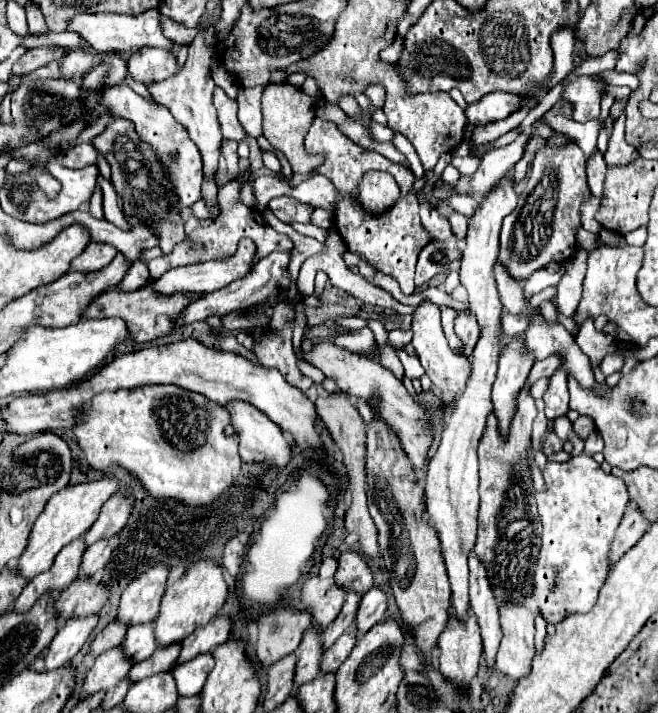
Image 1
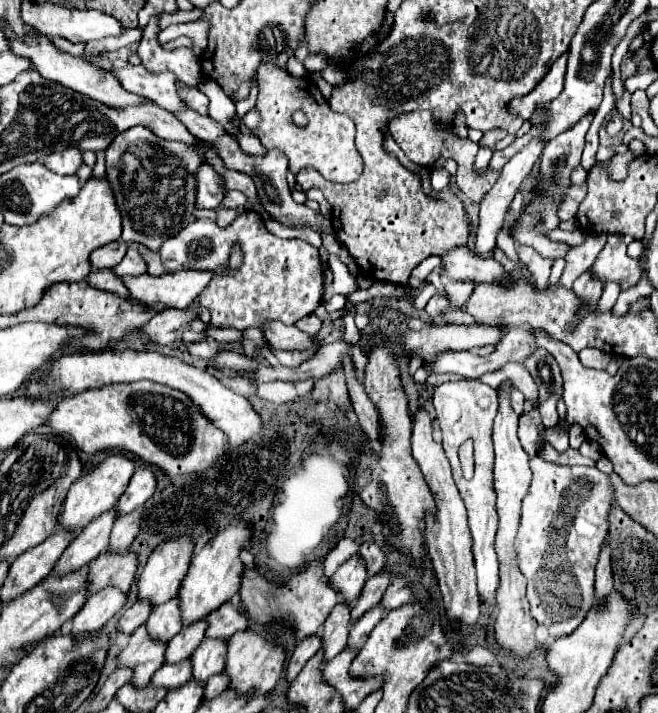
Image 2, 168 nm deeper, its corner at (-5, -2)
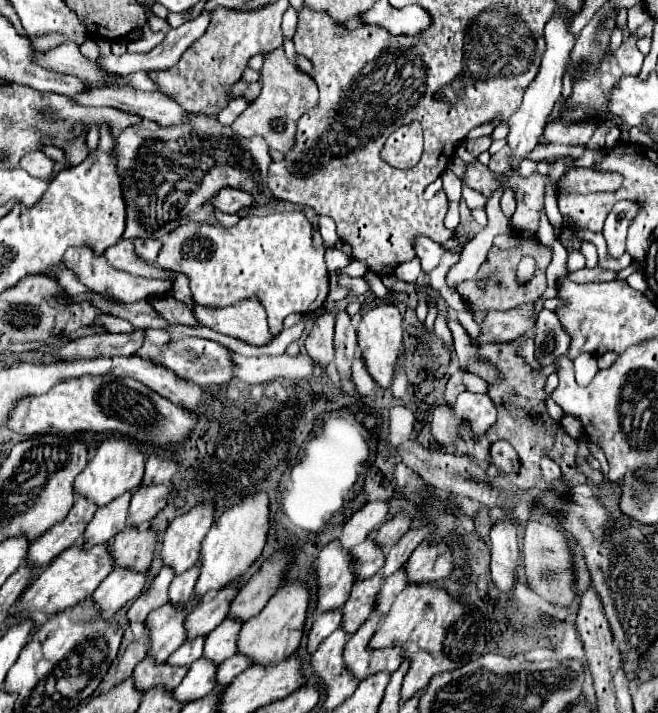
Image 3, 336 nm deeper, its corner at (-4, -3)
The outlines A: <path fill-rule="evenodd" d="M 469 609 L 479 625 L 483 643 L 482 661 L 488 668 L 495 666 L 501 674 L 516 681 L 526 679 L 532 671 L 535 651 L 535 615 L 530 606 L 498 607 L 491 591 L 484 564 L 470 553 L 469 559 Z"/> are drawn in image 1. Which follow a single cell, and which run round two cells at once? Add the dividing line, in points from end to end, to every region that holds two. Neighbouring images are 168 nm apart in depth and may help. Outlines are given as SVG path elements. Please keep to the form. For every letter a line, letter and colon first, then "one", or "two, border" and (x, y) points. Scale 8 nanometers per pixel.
A: two, border (499, 607), (498, 614), (500, 616), (498, 620), (502, 635), (495, 655), (495, 665)

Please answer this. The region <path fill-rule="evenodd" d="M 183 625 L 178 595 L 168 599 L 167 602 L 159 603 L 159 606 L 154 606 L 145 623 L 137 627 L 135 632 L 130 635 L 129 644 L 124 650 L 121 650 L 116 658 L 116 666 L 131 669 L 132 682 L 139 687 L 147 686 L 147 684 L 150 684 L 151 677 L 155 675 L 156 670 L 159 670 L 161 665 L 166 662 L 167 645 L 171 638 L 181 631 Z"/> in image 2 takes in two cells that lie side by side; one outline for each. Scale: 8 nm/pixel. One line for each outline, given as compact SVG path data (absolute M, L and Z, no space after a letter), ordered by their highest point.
M178 595L168 599L167 602L159 603L159 606L154 606L144 625L147 626L151 636L169 643L184 625Z
M141 624L116 658L116 666L131 669L132 682L139 687L147 686L156 670L166 662L167 645L163 639L151 636L147 626Z

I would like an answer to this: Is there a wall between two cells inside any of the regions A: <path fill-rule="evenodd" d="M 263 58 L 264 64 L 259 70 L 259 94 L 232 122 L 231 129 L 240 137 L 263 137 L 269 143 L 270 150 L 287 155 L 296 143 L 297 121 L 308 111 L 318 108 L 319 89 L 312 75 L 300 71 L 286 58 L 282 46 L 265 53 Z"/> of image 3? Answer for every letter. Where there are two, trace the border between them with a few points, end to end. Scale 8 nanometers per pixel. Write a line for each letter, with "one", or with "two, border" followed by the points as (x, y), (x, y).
A: one

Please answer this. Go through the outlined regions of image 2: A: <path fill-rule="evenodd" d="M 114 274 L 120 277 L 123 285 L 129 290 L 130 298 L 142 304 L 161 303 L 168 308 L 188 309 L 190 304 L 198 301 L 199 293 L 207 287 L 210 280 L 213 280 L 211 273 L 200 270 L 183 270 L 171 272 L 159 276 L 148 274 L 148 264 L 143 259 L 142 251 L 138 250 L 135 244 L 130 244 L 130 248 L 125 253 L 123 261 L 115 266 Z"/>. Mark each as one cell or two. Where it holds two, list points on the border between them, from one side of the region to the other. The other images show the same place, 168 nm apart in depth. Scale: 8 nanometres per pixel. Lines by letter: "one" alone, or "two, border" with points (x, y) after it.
A: two, border (147, 273), (122, 275), (120, 277)

